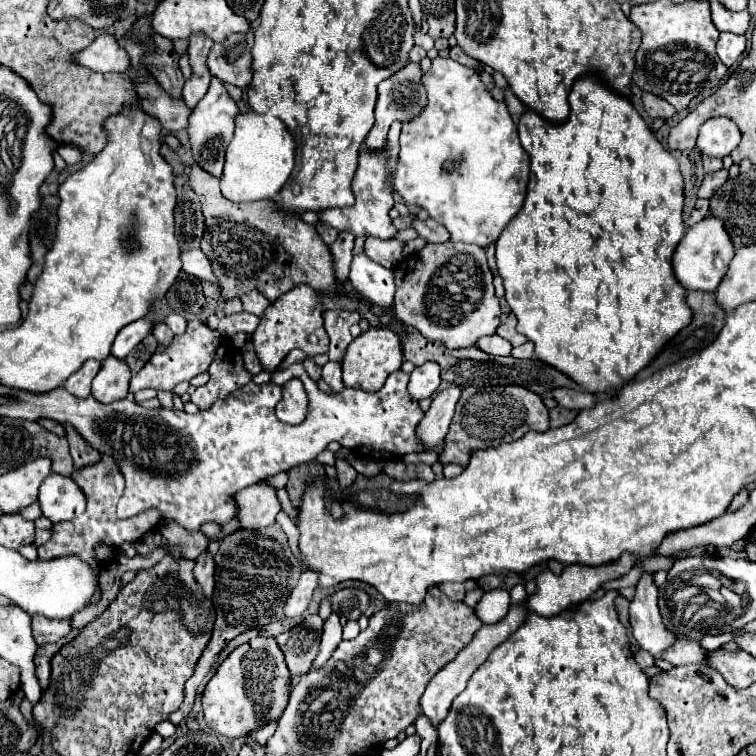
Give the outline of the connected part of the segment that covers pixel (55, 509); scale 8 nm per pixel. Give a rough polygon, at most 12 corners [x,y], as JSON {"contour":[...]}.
{"contour":[[68,476],[38,488],[42,514],[66,522],[84,512],[84,494]]}

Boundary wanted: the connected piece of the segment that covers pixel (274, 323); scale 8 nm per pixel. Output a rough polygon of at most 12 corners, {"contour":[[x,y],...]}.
{"contour":[[304,284],[264,310],[252,334],[262,370],[292,348],[328,352],[322,298]]}

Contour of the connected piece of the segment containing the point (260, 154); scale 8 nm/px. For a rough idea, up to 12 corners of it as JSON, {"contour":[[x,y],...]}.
{"contour":[[240,112],[226,148],[222,194],[280,192],[296,142],[274,116]]}

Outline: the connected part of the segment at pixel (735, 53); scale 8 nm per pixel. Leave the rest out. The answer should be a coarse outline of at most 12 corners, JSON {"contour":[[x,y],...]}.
{"contour":[[720,32],[716,54],[730,68],[746,48],[746,38]]}

